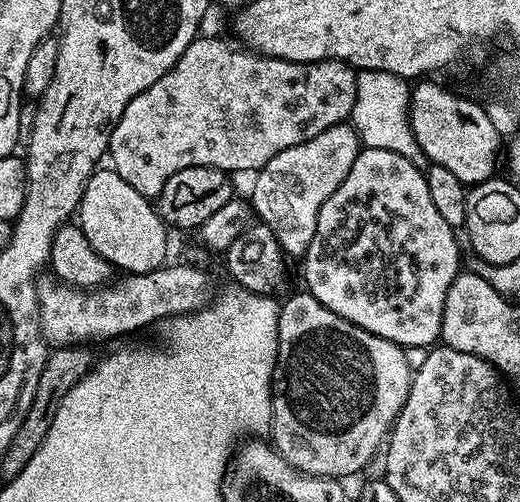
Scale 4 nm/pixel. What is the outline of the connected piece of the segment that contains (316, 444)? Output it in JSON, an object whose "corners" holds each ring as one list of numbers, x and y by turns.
{"corners":[[308,291,294,293,285,302,281,302,278,311,278,358,274,364,274,377,270,380,270,392,274,398,272,403,272,419,270,427,272,430,273,448,287,461,295,471,312,477,329,477,331,479,347,479,353,473,358,473,374,457,374,452,383,448,388,434,393,426,398,412,404,407,408,399,408,391,412,380,412,365,406,362,403,346,393,345,388,339,380,335,372,335,372,331,364,331,358,325,353,325,348,319,328,311,324,303,320,303]]}

